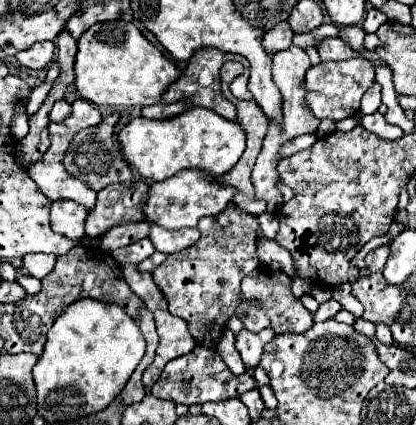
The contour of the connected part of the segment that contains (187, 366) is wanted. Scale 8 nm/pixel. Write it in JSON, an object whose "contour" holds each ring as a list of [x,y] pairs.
{"contour":[[[196,345],[188,355],[176,357],[174,361],[170,361],[164,367],[160,379],[152,385],[152,395],[160,397],[160,399],[170,399],[170,401],[182,403],[182,405],[194,405],[194,403],[202,405],[206,401],[224,401],[224,399],[240,397],[242,393],[246,393],[254,387],[256,387],[256,381],[250,371],[246,371],[242,375],[234,375],[214,349]]]}

